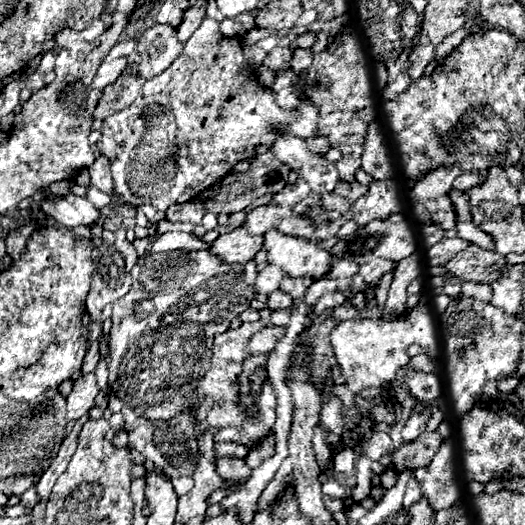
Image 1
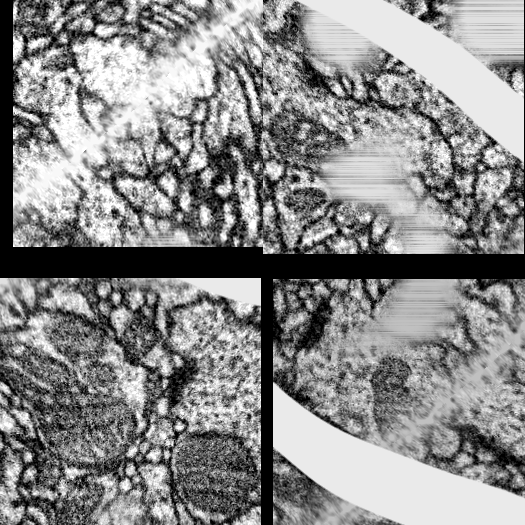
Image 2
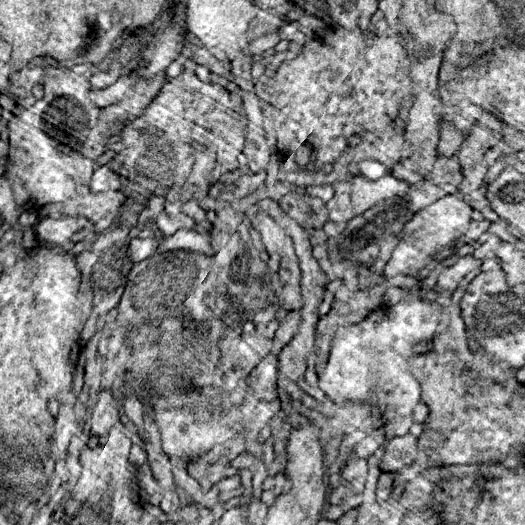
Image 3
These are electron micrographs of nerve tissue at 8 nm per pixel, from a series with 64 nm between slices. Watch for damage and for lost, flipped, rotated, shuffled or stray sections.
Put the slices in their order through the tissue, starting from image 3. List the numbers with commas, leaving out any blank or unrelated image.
3, 1, 2

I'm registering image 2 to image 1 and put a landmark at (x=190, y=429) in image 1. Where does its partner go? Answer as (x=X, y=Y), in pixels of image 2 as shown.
(x=67, y=493)

